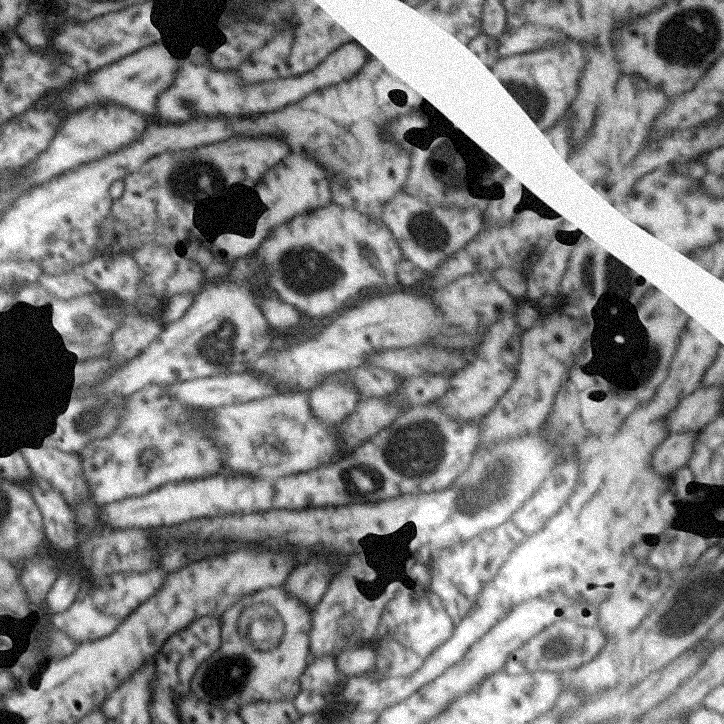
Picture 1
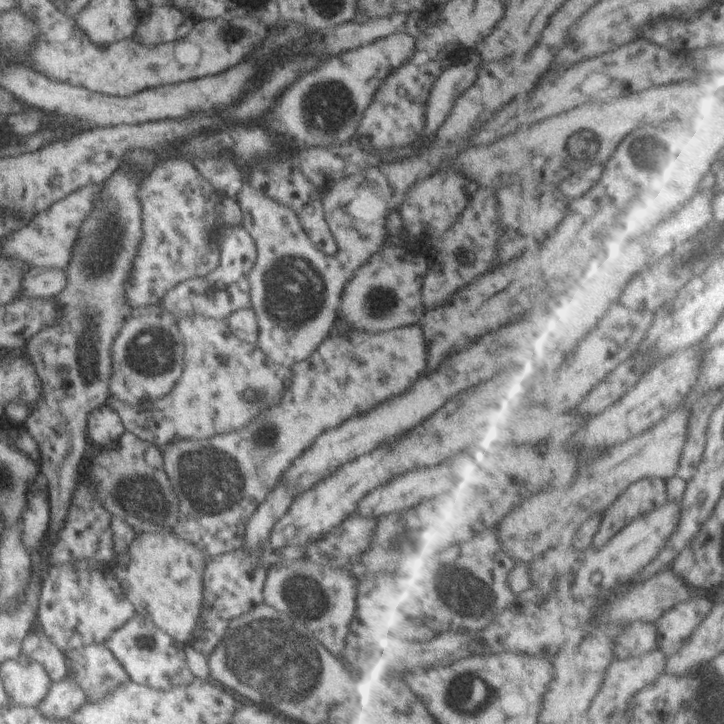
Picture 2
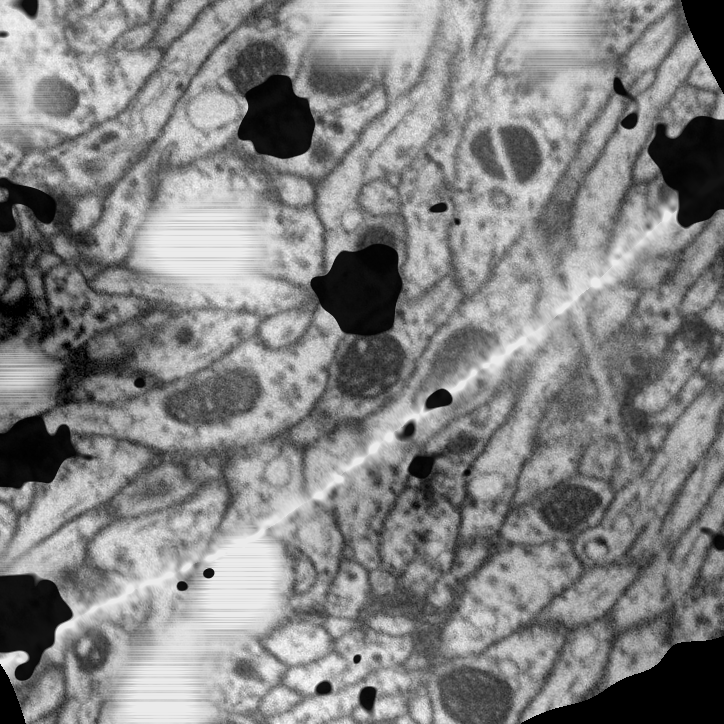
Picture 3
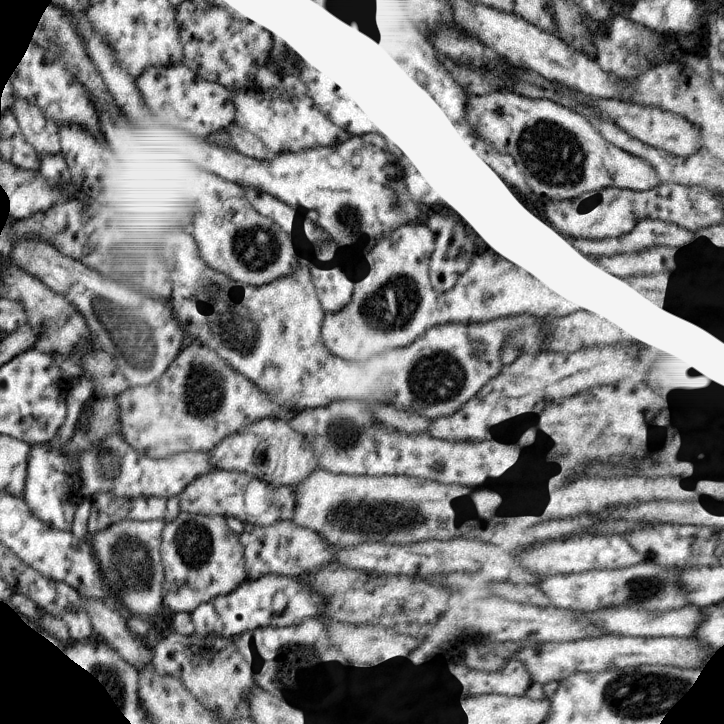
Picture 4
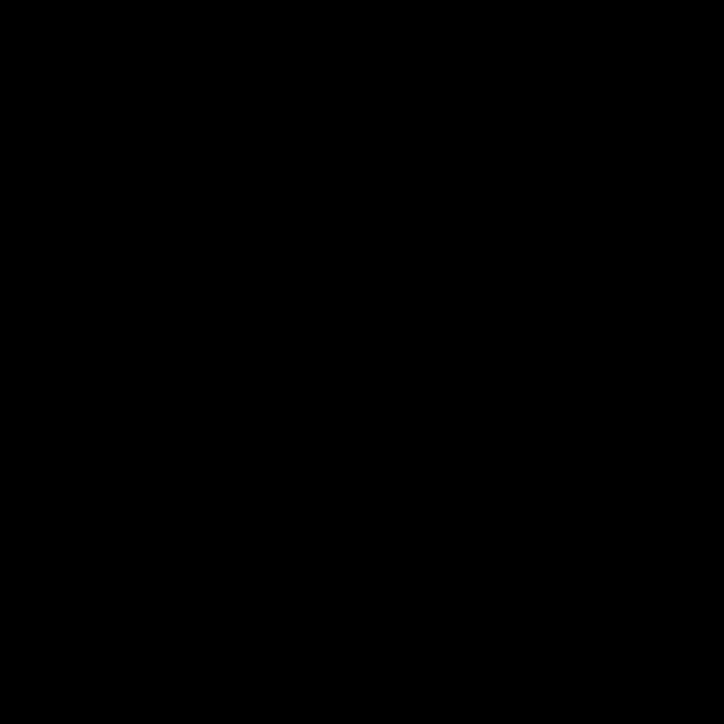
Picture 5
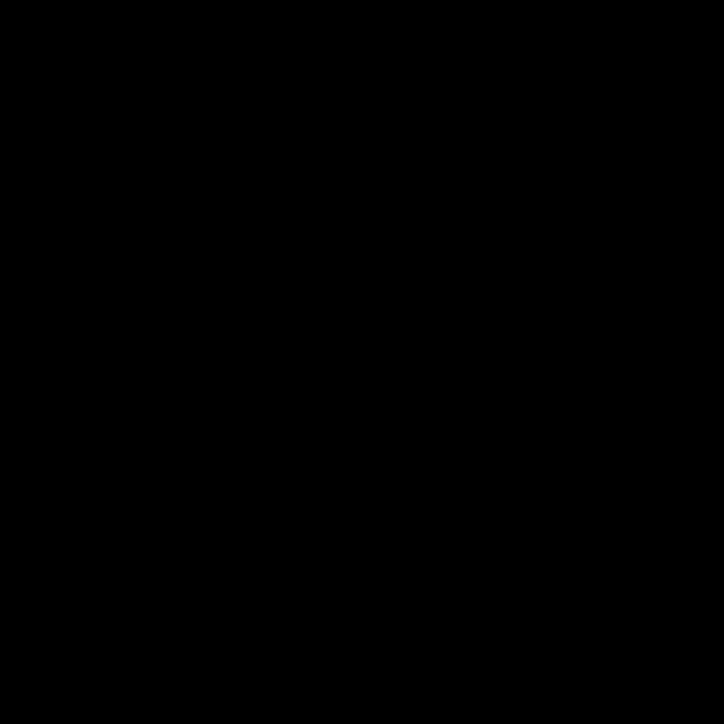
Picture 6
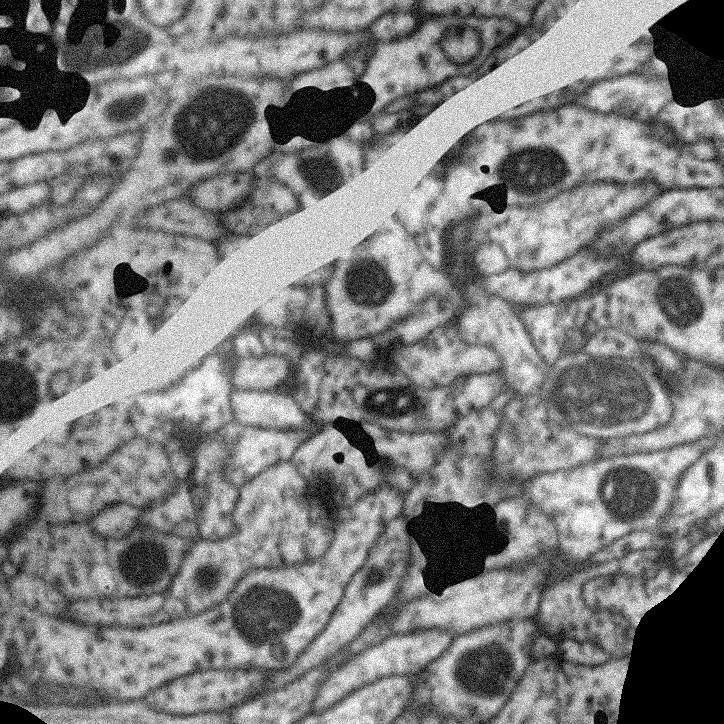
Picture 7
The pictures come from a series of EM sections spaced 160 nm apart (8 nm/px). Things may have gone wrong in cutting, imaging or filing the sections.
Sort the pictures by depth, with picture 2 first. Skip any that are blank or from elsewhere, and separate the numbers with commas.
2, 4, 3, 1, 7

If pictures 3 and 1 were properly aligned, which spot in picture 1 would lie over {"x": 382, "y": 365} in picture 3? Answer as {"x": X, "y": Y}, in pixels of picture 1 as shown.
{"x": 429, "y": 444}

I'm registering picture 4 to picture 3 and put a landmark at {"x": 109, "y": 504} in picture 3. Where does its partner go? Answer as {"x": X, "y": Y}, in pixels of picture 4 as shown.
{"x": 85, "y": 291}

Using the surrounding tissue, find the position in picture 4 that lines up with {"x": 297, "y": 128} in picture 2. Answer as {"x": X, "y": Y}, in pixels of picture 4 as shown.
{"x": 524, "y": 147}

